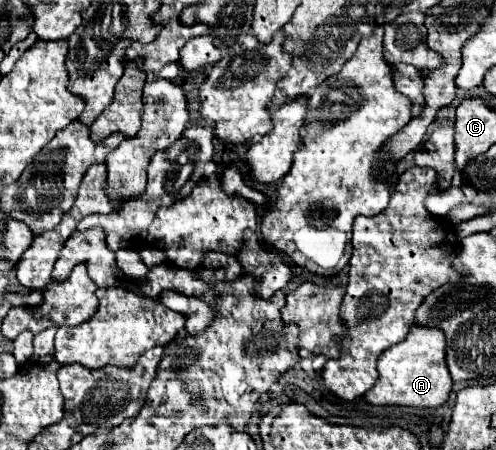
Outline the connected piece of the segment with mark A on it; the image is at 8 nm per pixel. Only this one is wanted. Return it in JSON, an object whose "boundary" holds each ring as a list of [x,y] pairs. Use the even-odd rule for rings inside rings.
{"boundary":[[[413,326],[407,338],[391,348],[387,348],[377,360],[379,380],[365,394],[369,404],[399,404],[399,406],[419,406],[419,408],[437,408],[447,402],[453,378],[447,370],[445,354],[445,332],[441,328]]]}

